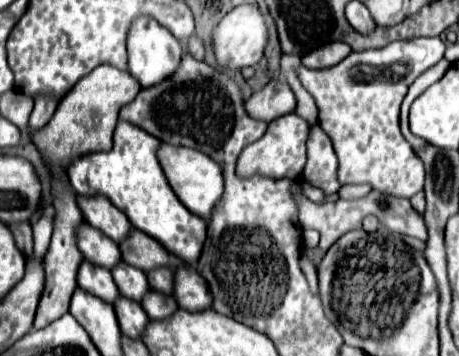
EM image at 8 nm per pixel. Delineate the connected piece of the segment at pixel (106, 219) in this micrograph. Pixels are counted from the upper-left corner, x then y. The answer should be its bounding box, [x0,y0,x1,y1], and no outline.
[77,196,133,244]

